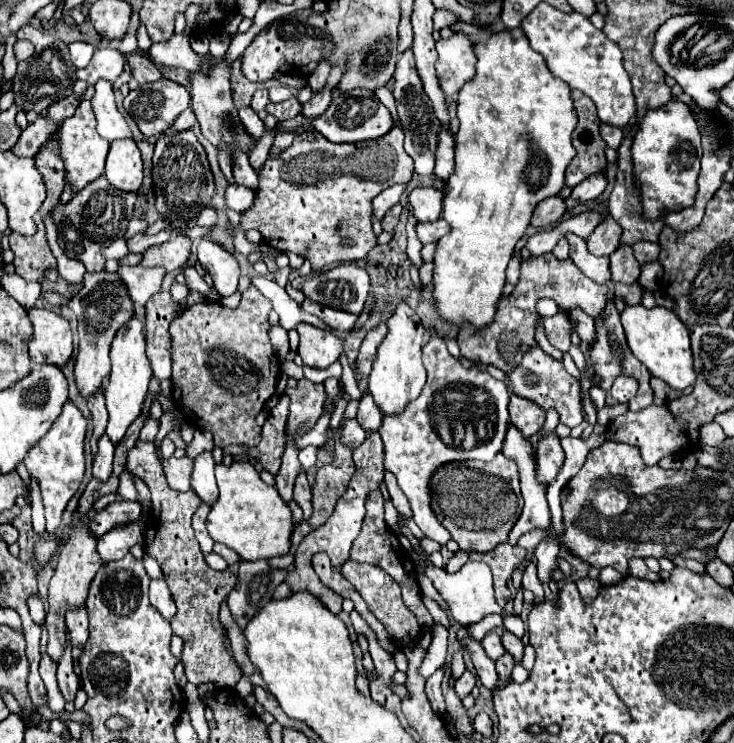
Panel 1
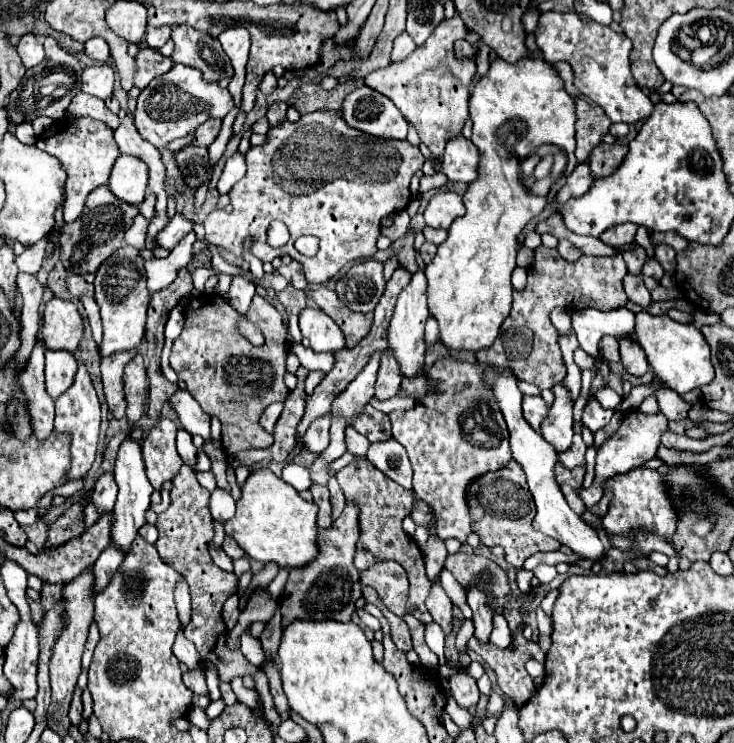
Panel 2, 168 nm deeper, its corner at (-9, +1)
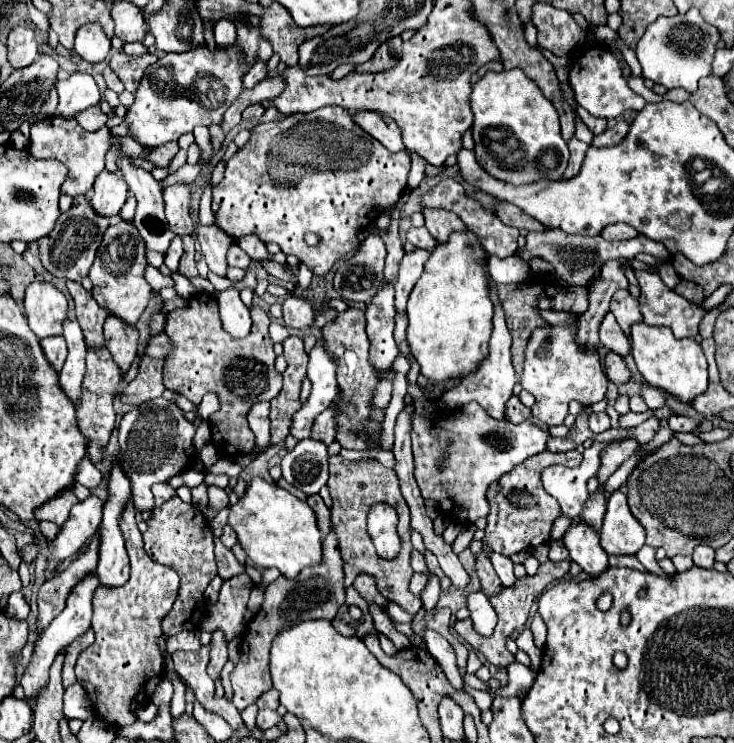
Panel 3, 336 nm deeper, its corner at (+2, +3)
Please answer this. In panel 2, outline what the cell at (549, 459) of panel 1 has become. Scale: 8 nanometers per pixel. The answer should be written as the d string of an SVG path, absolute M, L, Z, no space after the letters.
M558 382L558 386L552 386L552 394L554 394L554 402L548 410L548 416L542 422L542 436L546 438L546 442L550 442L556 450L568 450L572 444L572 406L574 400L570 398L570 392L566 390L566 386L562 382Z

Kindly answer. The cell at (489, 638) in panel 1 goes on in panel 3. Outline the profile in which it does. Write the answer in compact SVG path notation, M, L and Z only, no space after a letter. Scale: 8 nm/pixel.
M483 592L469 594L467 596L467 608L471 612L475 632L489 638L494 632L495 624L497 624L497 614L495 614L489 598Z

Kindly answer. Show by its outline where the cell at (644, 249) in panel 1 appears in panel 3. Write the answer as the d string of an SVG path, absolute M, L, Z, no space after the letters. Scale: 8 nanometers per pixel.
M635 270L641 288L639 304L643 320L649 326L667 326L677 338L695 338L705 310L669 290L657 274Z

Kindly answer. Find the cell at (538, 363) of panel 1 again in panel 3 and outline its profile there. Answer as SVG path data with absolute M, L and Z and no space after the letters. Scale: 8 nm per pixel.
M591 412L591 414L589 414L589 428L591 428L595 434L599 434L599 432L605 432L607 428L611 428L609 416L607 416L605 412L599 412L599 414Z

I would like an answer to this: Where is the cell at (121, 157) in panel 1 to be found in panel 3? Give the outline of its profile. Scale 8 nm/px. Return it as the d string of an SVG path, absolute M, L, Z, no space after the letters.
M103 170L93 184L93 198L91 206L101 216L117 216L121 206L125 204L129 188L125 180L109 170Z

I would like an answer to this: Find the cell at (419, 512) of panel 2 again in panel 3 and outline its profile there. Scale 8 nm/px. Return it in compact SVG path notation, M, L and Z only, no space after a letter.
M427 572L427 586L423 588L421 592L421 602L423 602L423 610L425 612L431 612L439 600L439 592L441 592L441 586L439 586L439 578L431 572Z

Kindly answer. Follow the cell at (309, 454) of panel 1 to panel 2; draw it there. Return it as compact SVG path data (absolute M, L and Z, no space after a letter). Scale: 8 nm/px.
M326 414L326 418L316 418L316 422L312 422L312 426L308 426L302 442L310 452L320 454L328 446L328 442L330 442L330 436L328 436L330 424L332 424L332 418Z

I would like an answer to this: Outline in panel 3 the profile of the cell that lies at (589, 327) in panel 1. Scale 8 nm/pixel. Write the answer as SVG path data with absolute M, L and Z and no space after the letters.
M607 352L607 356L605 356L605 374L617 386L625 384L629 380L629 376L631 376L627 366L625 366L625 360L621 356L617 356L615 352Z

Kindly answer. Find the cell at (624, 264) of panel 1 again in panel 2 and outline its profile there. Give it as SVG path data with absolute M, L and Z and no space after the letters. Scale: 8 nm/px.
M626 274L624 276L624 290L628 294L628 300L646 308L652 304L652 298L650 298L650 292L648 288L644 286L642 282L642 276L632 276L632 274Z

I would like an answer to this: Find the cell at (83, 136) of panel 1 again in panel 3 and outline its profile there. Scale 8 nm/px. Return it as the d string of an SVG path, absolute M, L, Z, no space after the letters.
M49 116L37 124L31 126L31 146L29 152L35 158L57 158L67 166L67 178L61 186L61 194L67 196L79 196L93 188L95 176L105 170L105 156L111 148L109 144L111 132L107 128L101 128L97 132L87 132L77 124L73 118L61 118L61 116Z

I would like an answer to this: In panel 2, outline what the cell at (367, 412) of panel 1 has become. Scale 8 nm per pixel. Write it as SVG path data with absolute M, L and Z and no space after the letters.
M384 350L380 358L378 380L376 380L376 398L378 400L392 398L398 392L400 382L402 382L400 366L396 366L396 358L392 358L392 352Z

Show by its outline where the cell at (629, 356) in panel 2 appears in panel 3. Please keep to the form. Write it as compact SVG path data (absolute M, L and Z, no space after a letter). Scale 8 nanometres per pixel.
M607 312L607 316L601 322L601 344L609 350L613 350L615 354L619 354L621 358L625 358L631 352L631 342L625 336L625 332L621 330L621 326L617 324L615 316L611 312Z

